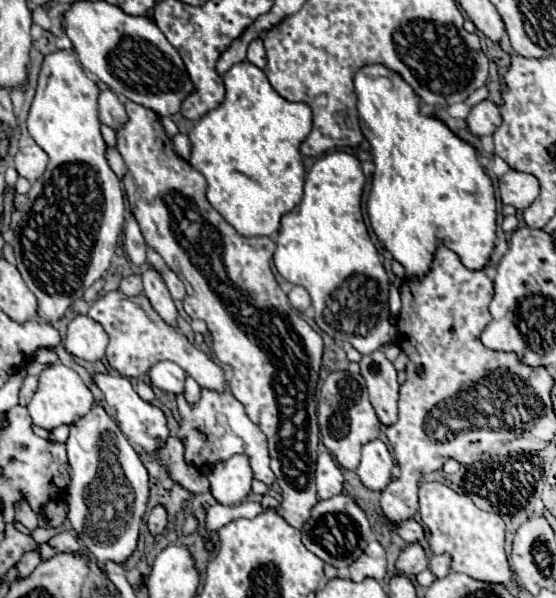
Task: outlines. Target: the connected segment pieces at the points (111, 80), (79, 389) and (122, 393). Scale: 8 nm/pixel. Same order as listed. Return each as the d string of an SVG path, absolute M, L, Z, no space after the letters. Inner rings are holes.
M77 1L63 17L79 63L97 75L113 93L125 95L129 101L149 107L161 117L169 117L195 91L177 49L151 19L127 15L107 1Z
M57 363L57 365L45 367L39 373L39 385L37 385L37 391L31 399L31 403L27 405L27 409L29 409L29 415L37 427L51 431L63 423L71 425L75 419L89 413L89 409L93 407L93 401L95 399L93 399L91 391L85 387L85 383L81 381L81 377L73 369Z
M101 373L101 375L93 375L93 379L95 379L97 387L103 391L103 397L105 397L105 403L107 403L107 405L105 405L105 407L107 407L107 413L109 413L111 417L115 417L115 421L117 421L119 429L123 431L123 435L125 435L131 443L137 443L147 455L151 455L153 459L157 459L157 449L159 449L159 447L167 441L167 437L169 437L165 413L163 413L159 407L155 407L155 405L143 401L143 399L135 393L135 389L133 389L133 385L129 383L129 379L123 377L123 375Z

